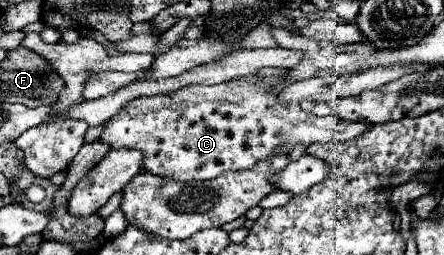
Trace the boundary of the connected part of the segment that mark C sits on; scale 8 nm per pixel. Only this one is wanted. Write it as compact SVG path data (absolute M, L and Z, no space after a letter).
M227 81L219 85L191 85L177 93L169 95L153 95L131 101L123 111L109 119L105 131L101 133L101 141L111 147L135 147L145 153L143 169L153 175L169 177L169 179L213 179L227 171L253 167L259 159L269 157L277 147L283 147L289 153L297 143L327 143L327 141L349 141L367 131L365 123L343 121L337 115L317 117L313 113L305 113L299 107L279 107L277 97L271 91L263 91L257 83L249 81Z

